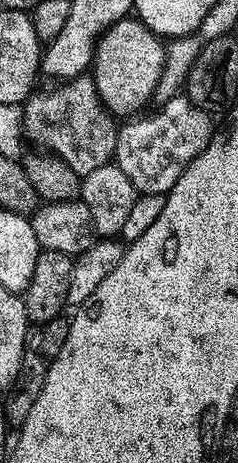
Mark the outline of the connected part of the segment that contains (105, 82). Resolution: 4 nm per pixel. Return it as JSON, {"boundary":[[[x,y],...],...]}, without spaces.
{"boundary":[[[127,17],[116,21],[98,38],[94,52],[92,74],[102,104],[115,117],[133,116],[134,109],[140,108],[157,90],[165,64],[166,50],[163,42],[143,25],[141,19]]]}

